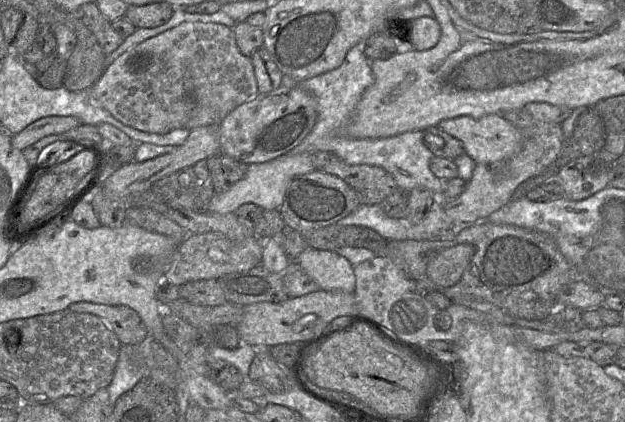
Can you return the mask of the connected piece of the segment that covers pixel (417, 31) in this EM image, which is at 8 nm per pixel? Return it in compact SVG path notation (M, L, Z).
M419 17L407 22L409 22L409 25L402 24L401 29L399 28L395 30L400 32L406 28L409 28L406 47L412 48L416 51L424 51L433 48L438 43L441 35L441 29L436 19L429 17Z

